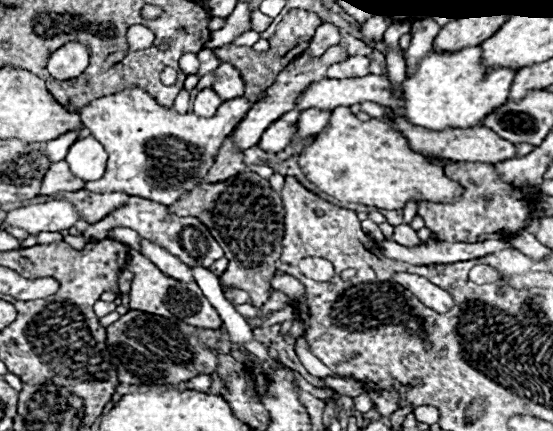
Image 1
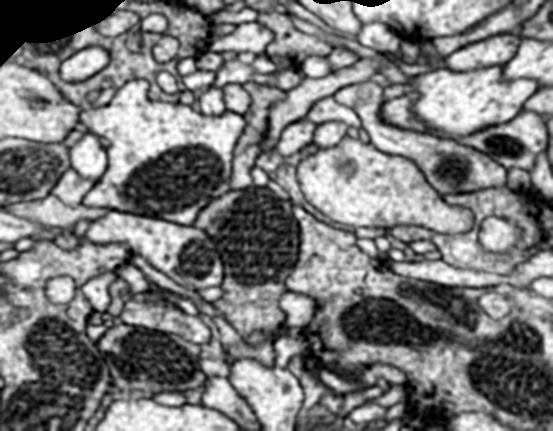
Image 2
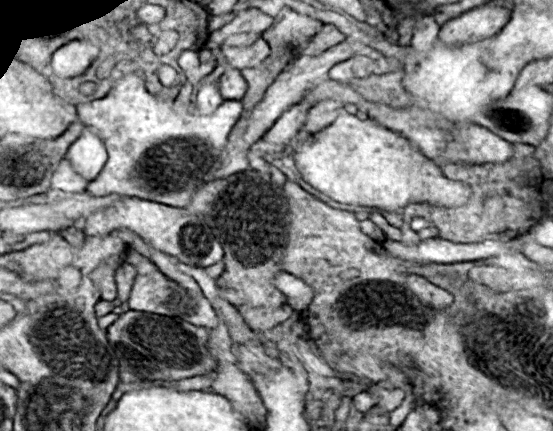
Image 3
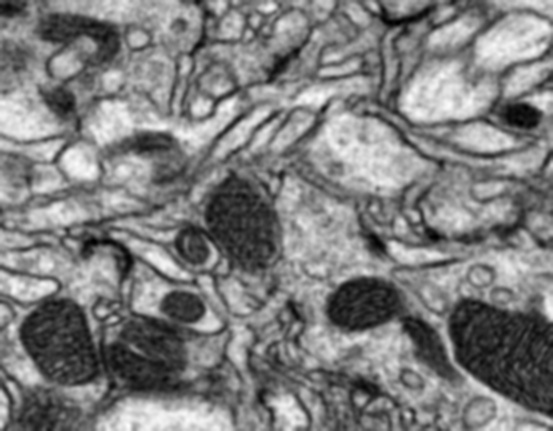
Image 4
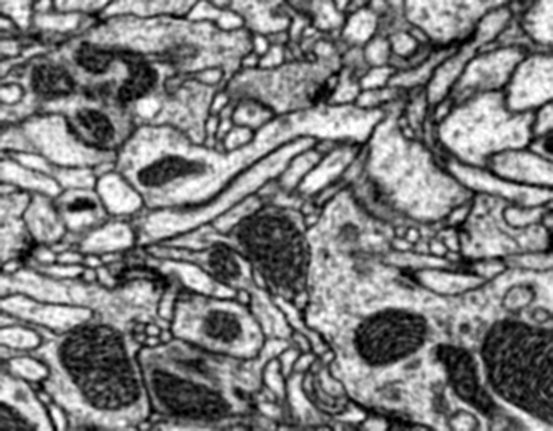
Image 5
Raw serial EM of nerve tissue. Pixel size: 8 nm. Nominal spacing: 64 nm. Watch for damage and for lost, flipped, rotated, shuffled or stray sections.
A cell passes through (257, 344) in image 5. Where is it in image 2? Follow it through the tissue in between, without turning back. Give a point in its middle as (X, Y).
(160, 317)

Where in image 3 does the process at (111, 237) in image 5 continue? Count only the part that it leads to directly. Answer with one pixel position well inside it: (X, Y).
(25, 220)

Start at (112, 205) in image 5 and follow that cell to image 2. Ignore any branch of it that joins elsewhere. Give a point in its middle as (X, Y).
(88, 158)

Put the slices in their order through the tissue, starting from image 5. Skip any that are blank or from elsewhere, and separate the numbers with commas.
5, 4, 1, 3, 2

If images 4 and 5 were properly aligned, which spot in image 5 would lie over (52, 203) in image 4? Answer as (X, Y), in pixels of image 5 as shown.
(89, 232)

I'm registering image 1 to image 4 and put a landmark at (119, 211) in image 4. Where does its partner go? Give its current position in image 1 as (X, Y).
(121, 209)

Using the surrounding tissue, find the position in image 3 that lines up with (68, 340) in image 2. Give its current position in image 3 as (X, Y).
(78, 332)

